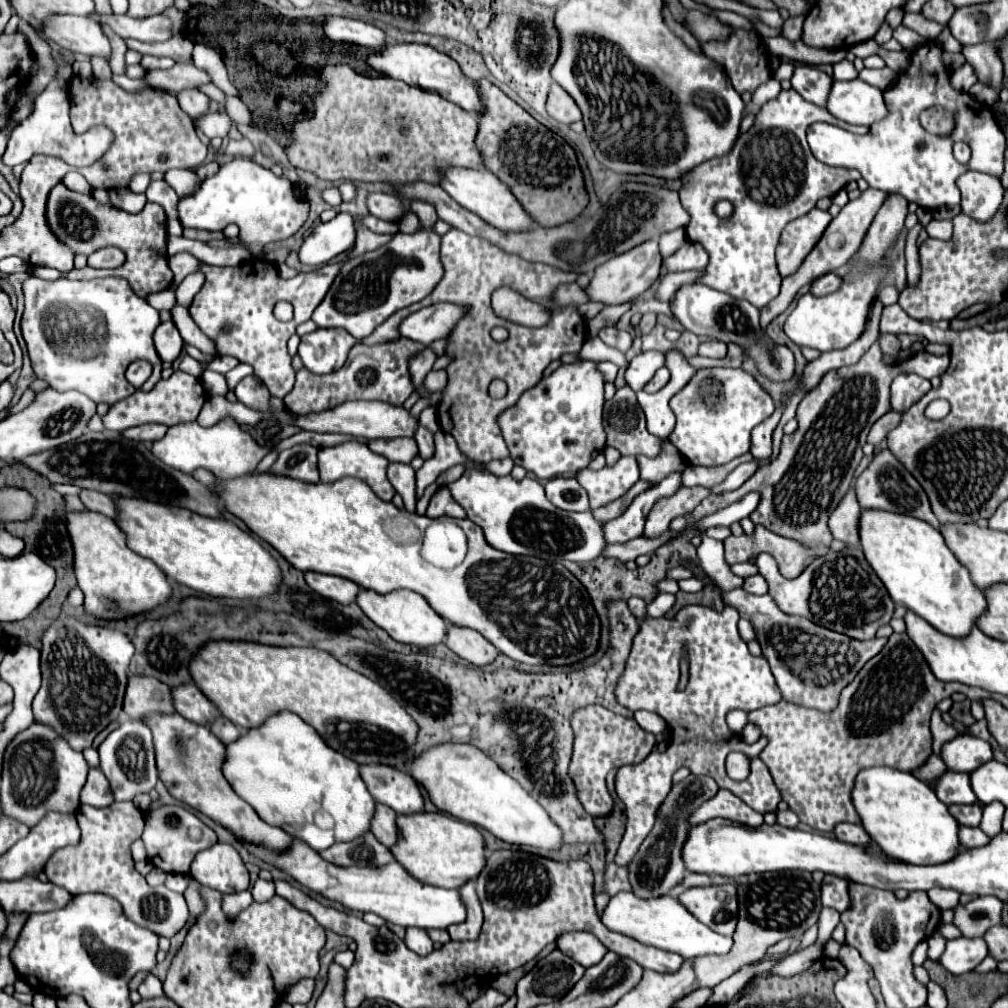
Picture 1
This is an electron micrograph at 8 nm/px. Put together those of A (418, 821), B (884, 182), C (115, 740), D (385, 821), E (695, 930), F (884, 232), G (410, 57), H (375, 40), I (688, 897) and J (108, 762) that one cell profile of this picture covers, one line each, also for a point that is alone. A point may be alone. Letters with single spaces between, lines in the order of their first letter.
A
B
C J
D
E
F
G
H
I

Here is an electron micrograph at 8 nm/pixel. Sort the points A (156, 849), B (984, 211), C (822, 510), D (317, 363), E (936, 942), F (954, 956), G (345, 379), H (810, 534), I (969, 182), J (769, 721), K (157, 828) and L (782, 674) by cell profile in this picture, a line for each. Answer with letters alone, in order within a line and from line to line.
A K
B I
C H
D
E
F
G
J
L

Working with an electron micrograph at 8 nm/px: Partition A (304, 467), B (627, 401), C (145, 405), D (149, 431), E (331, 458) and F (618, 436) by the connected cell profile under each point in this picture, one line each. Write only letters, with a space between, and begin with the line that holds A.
A
B F
C
D
E

